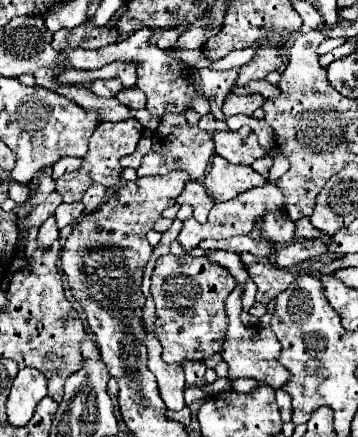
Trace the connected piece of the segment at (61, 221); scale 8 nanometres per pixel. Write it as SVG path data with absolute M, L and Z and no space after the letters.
M78 201L78 203L62 203L58 209L56 209L56 221L58 221L58 227L64 229L66 225L72 225L80 219L80 215L84 215L84 203Z

